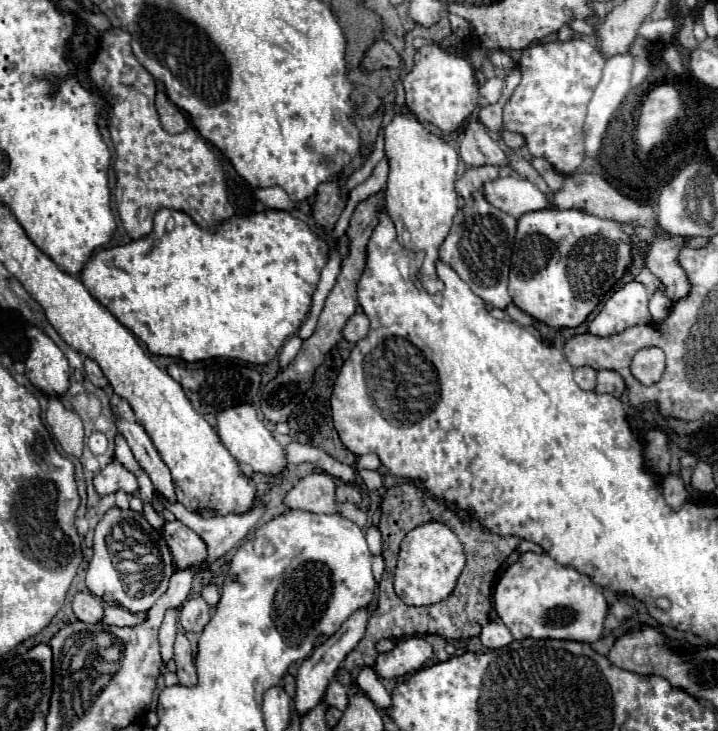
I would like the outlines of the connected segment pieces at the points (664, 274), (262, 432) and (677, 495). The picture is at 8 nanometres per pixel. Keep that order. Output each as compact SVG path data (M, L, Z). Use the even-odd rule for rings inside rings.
M656 235L652 241L648 261L646 261L646 267L662 281L668 297L674 303L684 299L692 289L686 271L678 263L678 255L686 247L688 241L690 241L690 237Z
M238 405L236 409L226 409L218 413L218 429L220 439L228 445L228 451L244 465L252 467L252 471L268 475L268 477L284 477L286 473L286 451L278 443L272 431L258 419L258 413L252 405Z
M668 473L662 481L664 485L664 497L672 509L680 509L680 505L686 501L686 487L678 473Z

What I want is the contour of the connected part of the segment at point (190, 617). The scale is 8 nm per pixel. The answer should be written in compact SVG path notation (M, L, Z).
M194 597L194 599L188 599L184 605L182 605L182 611L180 611L180 623L186 631L196 631L200 633L210 621L210 609L208 609L208 603L202 599L202 597Z

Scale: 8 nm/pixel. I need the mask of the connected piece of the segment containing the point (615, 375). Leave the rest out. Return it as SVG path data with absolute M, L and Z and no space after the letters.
M610 369L598 371L598 385L596 385L598 393L612 393L612 395L620 397L624 393L624 389L626 389L626 385L618 371L610 371Z

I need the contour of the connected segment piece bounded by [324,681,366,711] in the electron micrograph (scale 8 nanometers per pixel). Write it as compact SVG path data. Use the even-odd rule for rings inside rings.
M334 681L332 685L328 685L326 689L326 695L324 695L324 701L328 701L330 707L336 707L340 711L344 711L348 707L348 701L350 701L350 695L366 695L358 685L350 683L338 683Z

